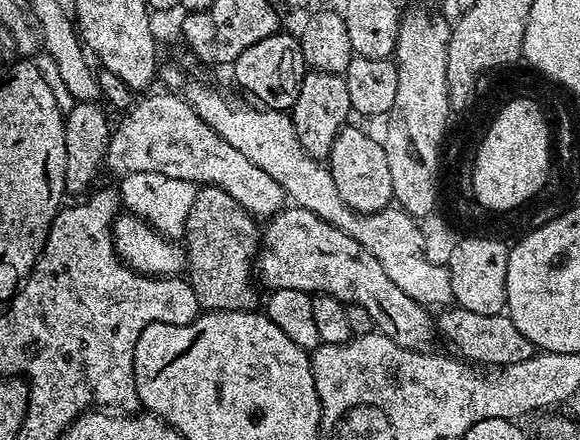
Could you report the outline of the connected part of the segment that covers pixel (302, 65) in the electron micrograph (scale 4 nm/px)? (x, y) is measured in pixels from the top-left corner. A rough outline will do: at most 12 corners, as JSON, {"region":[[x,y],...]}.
{"region":[[292,33],[256,40],[234,78],[267,110],[294,109],[307,72]]}

